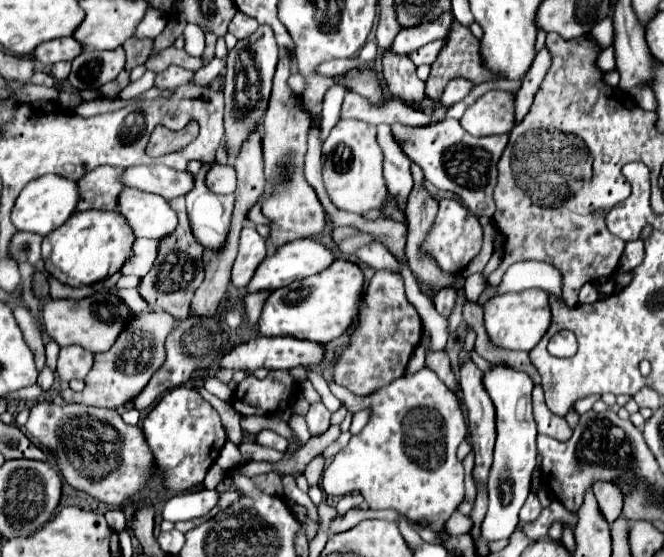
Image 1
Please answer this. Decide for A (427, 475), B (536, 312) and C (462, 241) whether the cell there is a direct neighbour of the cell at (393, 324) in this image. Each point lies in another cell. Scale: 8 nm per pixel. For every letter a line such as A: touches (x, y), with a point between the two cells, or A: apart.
A: touches (363, 395)
B: apart
C: apart

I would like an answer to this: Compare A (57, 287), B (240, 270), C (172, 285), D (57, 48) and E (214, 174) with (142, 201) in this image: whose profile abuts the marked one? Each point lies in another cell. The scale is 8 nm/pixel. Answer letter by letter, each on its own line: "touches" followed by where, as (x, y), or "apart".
A: apart
B: apart
C: touches (177, 220)
D: apart
E: apart

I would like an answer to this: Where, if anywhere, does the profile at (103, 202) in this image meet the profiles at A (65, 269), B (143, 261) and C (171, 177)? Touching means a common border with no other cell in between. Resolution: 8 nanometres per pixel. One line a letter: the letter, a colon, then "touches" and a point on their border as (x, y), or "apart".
A: touches (97, 209)
B: apart
C: touches (121, 180)

